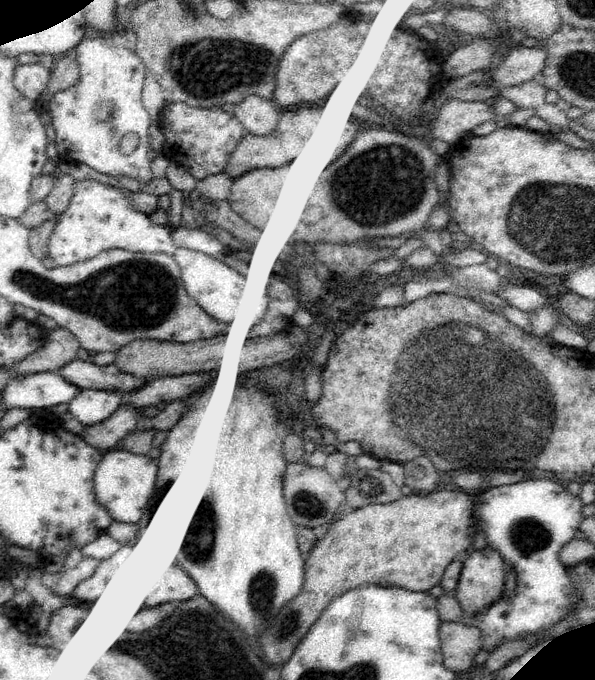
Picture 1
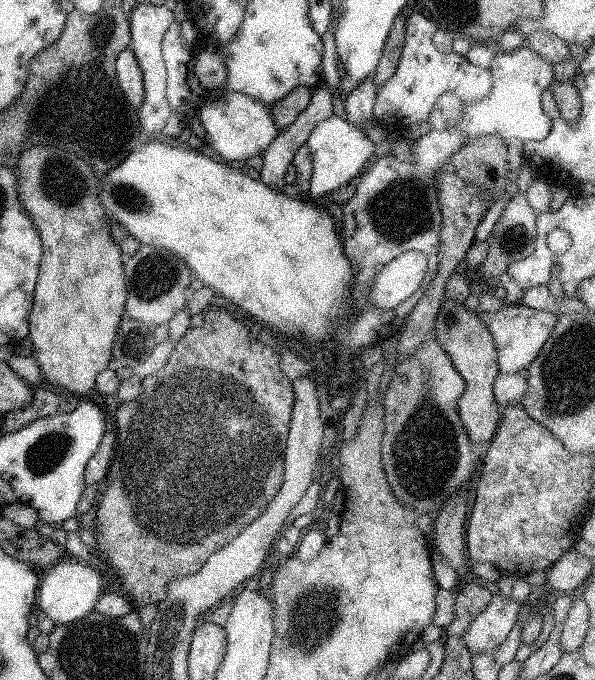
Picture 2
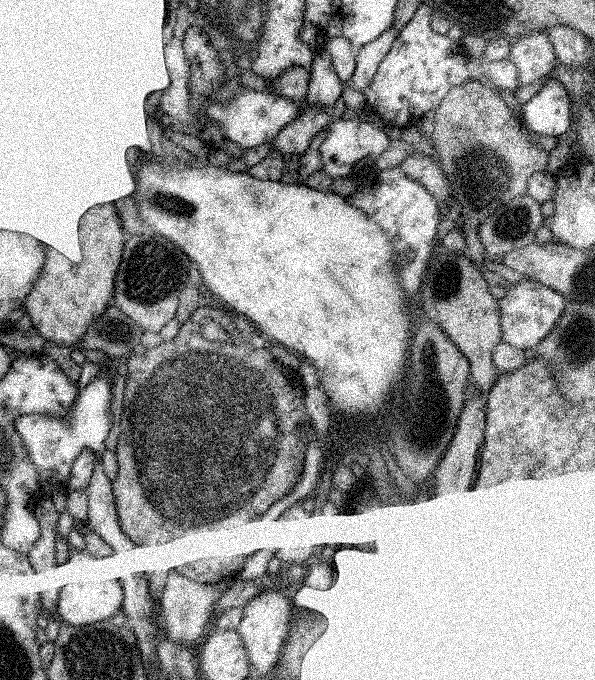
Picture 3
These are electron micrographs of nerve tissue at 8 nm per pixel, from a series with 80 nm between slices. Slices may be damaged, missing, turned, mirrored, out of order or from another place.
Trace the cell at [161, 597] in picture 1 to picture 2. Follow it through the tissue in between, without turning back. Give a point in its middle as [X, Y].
[148, 24]

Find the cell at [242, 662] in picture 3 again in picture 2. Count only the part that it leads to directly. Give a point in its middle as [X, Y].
[207, 646]

